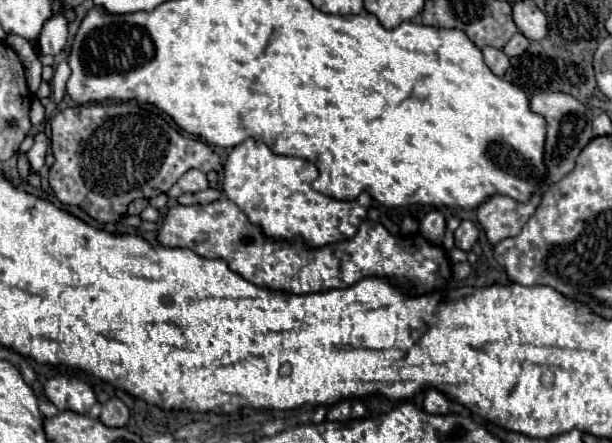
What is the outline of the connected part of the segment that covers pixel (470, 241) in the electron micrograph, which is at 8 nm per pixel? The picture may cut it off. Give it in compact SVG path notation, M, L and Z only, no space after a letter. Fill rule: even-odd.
M461 221L461 225L455 231L455 247L461 251L469 251L475 245L477 235L479 231L471 221Z

